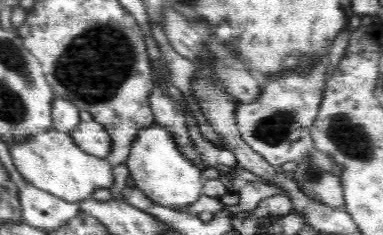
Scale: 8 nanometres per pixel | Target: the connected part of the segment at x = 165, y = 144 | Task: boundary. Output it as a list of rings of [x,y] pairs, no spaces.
[[[157,122],[148,124],[132,141],[126,166],[136,187],[157,205],[172,210],[182,210],[194,204],[203,194],[202,190],[206,181],[202,178],[202,170],[177,149],[173,137]]]

